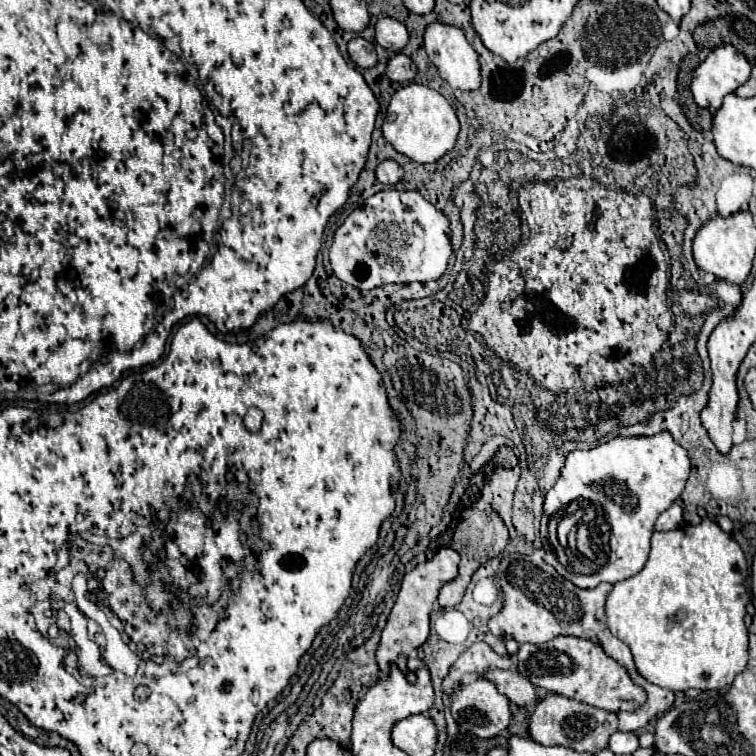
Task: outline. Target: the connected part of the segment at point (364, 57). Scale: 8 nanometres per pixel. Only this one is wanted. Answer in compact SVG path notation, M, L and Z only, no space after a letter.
M352 38L348 42L348 54L352 58L352 62L360 68L372 68L376 66L378 62L378 56L376 56L376 50L374 50L374 44L364 40L364 38Z

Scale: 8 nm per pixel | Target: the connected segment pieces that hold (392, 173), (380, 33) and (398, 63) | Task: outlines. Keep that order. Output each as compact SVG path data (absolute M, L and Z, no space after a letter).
M384 160L376 166L376 178L386 184L386 186L394 186L402 180L404 170L394 162L394 160Z
M380 18L376 22L376 42L388 52L400 52L408 44L408 32L400 22L392 18Z
M394 54L390 58L388 70L386 70L388 78L394 80L394 82L412 82L416 72L418 72L416 64L408 56L404 56L404 54Z

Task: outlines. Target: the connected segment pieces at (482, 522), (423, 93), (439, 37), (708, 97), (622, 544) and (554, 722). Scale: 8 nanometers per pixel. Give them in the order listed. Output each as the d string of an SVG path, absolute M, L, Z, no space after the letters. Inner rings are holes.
M478 500L468 510L464 510L462 512L462 520L458 522L458 526L454 530L454 538L452 538L452 548L460 554L460 574L458 574L458 578L448 582L440 590L438 606L440 608L454 608L454 606L458 606L462 596L464 596L464 592L466 592L466 588L468 588L468 584L470 584L470 578L478 570L478 566L484 564L490 558L500 556L500 552L506 548L506 544L508 544L508 528L504 526L502 518L494 512L494 508L488 502Z
M422 84L402 86L388 106L386 120L382 124L384 138L404 156L418 164L438 162L446 152L454 148L454 142L460 132L460 124L452 104L436 90Z
M432 22L426 28L424 34L424 48L432 60L432 64L438 68L440 76L458 90L478 90L482 76L480 76L480 62L478 62L478 54L476 50L470 46L470 42L466 40L464 32L456 26L448 26L448 24L440 24L440 22Z
M732 44L714 48L694 72L692 94L698 106L716 112L724 96L736 92L750 78L750 72L750 62Z
M660 432L650 438L614 438L592 450L574 450L568 454L566 464L558 482L548 490L544 500L544 514L540 526L540 540L544 546L544 560L554 566L554 570L570 580L578 588L596 588L602 582L616 584L620 580L638 574L650 552L650 538L654 532L656 518L682 494L686 478L690 474L690 460L682 446L674 442L668 432ZM570 518L570 528L578 528L572 540L568 536L558 536L558 526L562 520Z
M558 694L544 696L530 716L530 736L544 746L566 746L576 752L600 752L608 748L610 736L618 730L618 718L614 712L594 708Z

